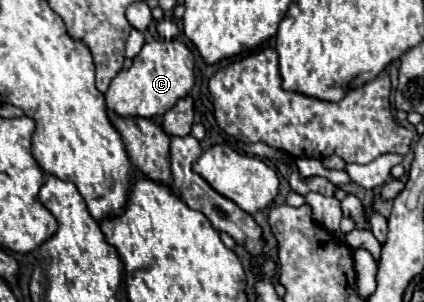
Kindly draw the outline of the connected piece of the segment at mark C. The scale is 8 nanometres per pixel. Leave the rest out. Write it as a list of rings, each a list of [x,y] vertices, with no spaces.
[[[152,40],[152,42],[144,44],[144,48],[134,58],[134,62],[128,70],[120,70],[118,76],[114,76],[114,80],[110,82],[104,96],[106,96],[108,110],[118,116],[122,116],[122,118],[138,116],[138,118],[152,120],[154,116],[164,116],[170,108],[174,108],[174,104],[182,96],[188,96],[192,86],[194,86],[194,54],[192,54],[192,50],[180,40]]]

